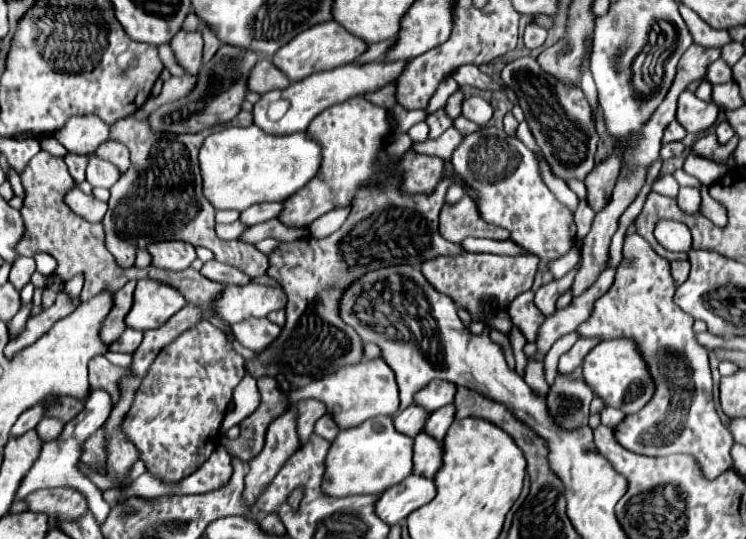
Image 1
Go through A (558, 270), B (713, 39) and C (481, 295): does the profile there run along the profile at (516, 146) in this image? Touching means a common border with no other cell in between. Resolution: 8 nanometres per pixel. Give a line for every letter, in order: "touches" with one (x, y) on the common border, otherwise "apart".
A: touches (560, 256)
B: apart
C: touches (537, 256)

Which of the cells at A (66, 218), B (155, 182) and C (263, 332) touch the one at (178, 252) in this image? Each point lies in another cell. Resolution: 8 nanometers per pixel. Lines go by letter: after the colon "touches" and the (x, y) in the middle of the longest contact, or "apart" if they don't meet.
A: touches (169, 269)
B: touches (176, 239)
C: apart

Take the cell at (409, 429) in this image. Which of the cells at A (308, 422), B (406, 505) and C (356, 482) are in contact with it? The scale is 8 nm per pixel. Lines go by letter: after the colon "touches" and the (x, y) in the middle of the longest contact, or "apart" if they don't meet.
A: apart
B: apart
C: touches (398, 430)

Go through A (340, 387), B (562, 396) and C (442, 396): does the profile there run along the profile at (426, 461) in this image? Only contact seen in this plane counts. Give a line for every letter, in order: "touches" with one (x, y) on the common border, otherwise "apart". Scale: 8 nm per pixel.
A: apart
B: apart
C: apart

